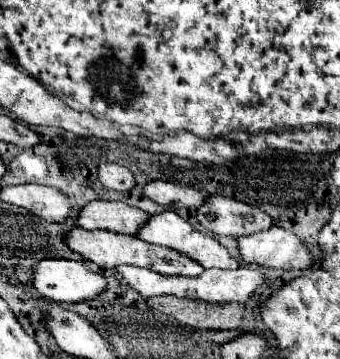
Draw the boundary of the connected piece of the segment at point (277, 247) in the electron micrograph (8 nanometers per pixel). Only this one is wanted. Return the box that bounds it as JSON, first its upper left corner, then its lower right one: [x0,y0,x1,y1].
[236,226,314,270]

